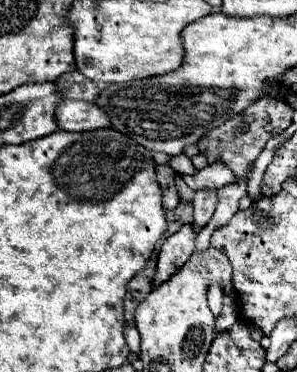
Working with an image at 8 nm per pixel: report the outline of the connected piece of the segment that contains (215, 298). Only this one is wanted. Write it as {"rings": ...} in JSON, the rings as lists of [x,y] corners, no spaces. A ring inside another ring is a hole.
{"rings":[[[209,287],[209,295],[207,295],[207,299],[209,299],[209,309],[213,311],[213,315],[215,317],[219,317],[219,309],[223,307],[223,289],[221,287]]]}

